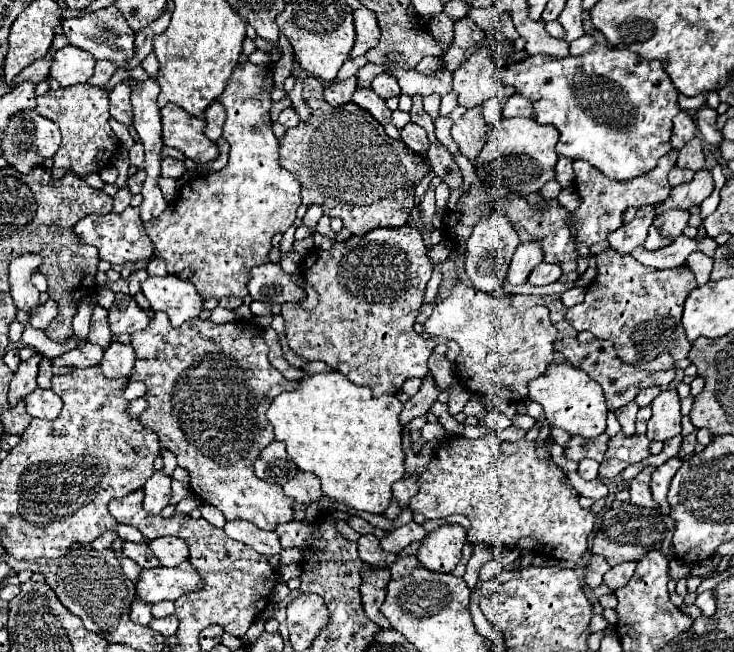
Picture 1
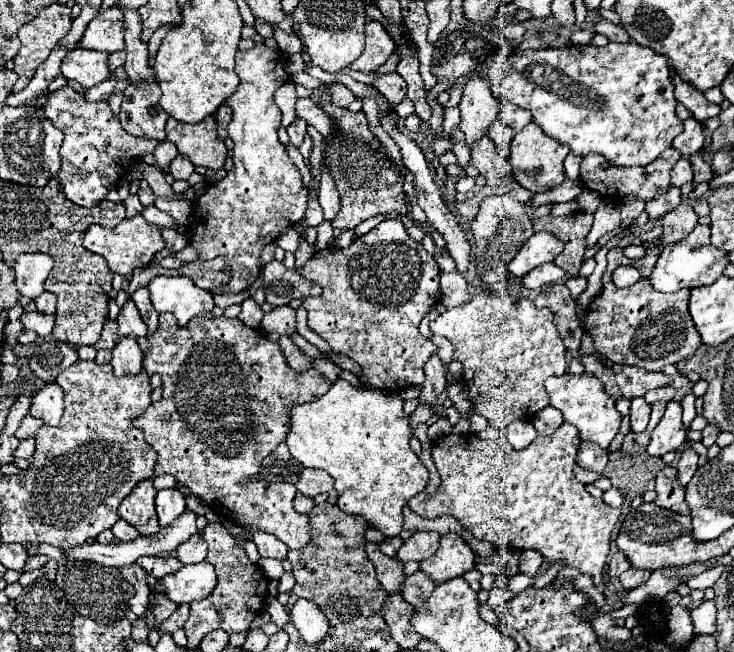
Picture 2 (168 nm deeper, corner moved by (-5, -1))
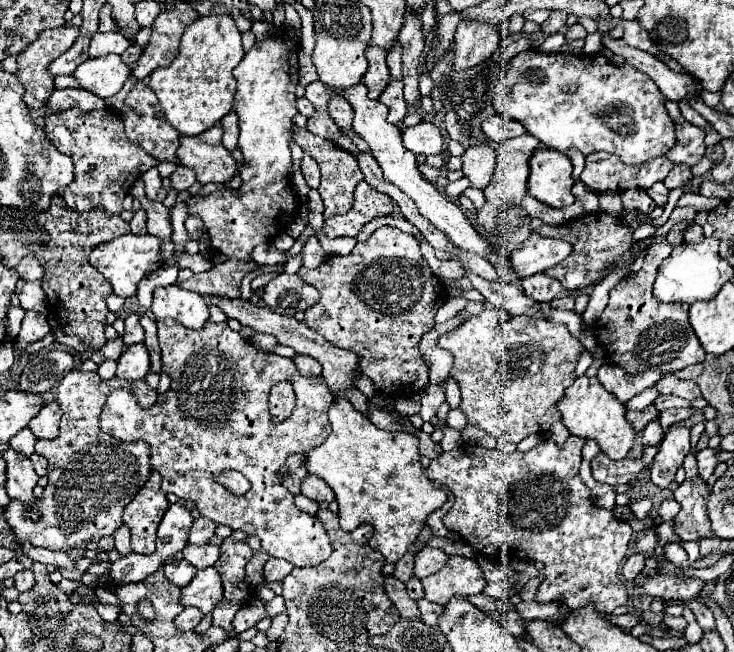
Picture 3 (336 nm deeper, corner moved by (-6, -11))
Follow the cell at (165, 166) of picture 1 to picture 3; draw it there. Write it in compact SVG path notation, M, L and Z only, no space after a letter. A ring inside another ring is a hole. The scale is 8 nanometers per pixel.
M177 166L177 170L171 174L171 186L181 192L181 190L187 190L195 184L195 176L193 176L193 170L191 168L185 168L185 166Z

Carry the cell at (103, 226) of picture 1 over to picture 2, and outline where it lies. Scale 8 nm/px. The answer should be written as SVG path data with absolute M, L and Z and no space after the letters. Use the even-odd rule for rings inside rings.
M136 214L134 218L122 220L116 228L90 226L88 234L84 236L84 248L94 254L100 254L114 274L128 278L128 276L132 276L132 272L136 268L148 266L152 262L154 254L164 250L164 238L160 236L160 230L156 226L148 224L140 214Z

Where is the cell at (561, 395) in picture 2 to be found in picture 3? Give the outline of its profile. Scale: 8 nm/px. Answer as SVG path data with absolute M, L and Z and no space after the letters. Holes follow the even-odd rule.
M581 376L577 378L565 392L565 396L557 402L557 410L561 412L561 422L573 436L583 440L595 440L599 448L611 458L621 460L633 448L635 432L631 424L625 420L625 406L615 398L615 394L607 392L597 378Z

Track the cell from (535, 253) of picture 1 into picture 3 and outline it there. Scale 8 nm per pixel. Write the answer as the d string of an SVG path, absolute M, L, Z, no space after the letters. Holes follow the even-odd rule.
M537 232L519 248L513 250L513 270L519 278L529 278L563 262L571 254L571 244L555 238L543 238Z

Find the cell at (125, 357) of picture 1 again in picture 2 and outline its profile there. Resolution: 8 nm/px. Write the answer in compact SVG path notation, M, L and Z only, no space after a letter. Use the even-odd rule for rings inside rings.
M120 338L112 350L112 366L116 376L138 374L142 370L144 354L136 342L136 338Z

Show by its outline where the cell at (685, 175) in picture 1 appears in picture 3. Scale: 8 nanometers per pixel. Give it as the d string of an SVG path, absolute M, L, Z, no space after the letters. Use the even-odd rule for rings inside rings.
M675 164L673 170L669 172L669 176L663 180L663 184L665 184L669 190L673 190L673 188L679 188L679 186L687 186L687 184L691 182L691 178L693 178L693 174L691 174L689 166L685 166L685 164Z

